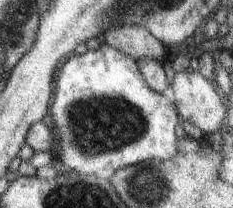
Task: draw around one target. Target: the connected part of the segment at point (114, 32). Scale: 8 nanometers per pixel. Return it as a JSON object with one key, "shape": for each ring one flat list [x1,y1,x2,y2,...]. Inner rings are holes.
{"shape":[[124,24,114,26,112,30,106,30,102,34,102,42,106,42,112,48,118,48,138,60,152,58,152,60,166,60,168,46,156,38,148,28,140,24]]}

